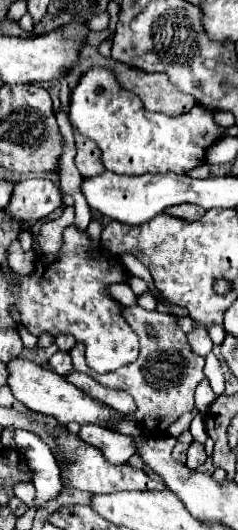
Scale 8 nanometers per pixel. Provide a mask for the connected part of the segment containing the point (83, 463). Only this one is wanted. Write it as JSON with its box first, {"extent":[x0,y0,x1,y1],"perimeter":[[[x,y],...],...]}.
{"extent":[57,432,165,494],"perimeter":[[[61,432],[57,442],[61,442],[61,450],[65,450],[65,458],[67,458],[65,470],[61,474],[63,482],[69,482],[77,490],[87,490],[91,494],[111,494],[111,492],[119,492],[119,490],[163,490],[165,488],[163,482],[149,478],[143,470],[133,470],[127,464],[113,466],[113,464],[105,462],[105,458],[101,458],[99,450],[93,450],[93,446],[81,442],[77,434]]]}

